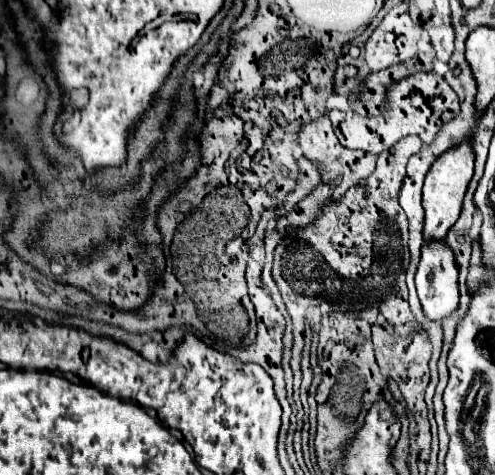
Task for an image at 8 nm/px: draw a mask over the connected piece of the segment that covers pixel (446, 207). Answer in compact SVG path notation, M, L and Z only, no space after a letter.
M462 144L454 150L444 152L430 168L430 174L426 176L426 182L424 182L424 194L422 194L422 204L426 212L422 234L424 234L426 244L432 240L438 240L438 242L446 240L450 228L460 218L462 200L464 200L468 182L472 180L472 174L474 174L474 154L468 144Z

